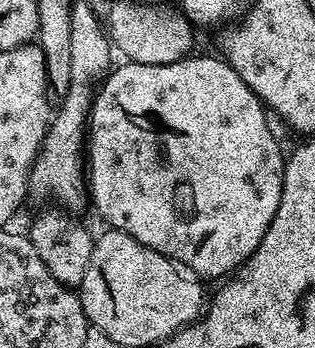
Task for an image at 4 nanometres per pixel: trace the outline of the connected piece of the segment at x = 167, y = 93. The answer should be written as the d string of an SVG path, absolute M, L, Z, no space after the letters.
M187 56L180 59L179 62L172 64L140 64L126 60L122 62L123 66L115 65L113 69L105 75L104 81L97 87L94 96L94 105L90 108L90 117L88 119L88 198L91 203L94 201L94 206L98 209L99 216L106 221L105 225L107 227L115 230L122 230L128 236L132 236L136 239L140 244L144 244L148 248L160 252L163 256L170 259L171 262L177 264L179 267L185 268L191 275L197 276L199 279L207 280L206 278L222 277L222 279L225 279L227 276L233 275L235 271L241 267L242 263L248 261L260 248L260 240L264 240L264 232L268 232L268 224L272 224L272 216L276 216L276 208L280 208L280 192L284 184L286 158L284 157L284 150L282 154L281 148L278 147L281 146L279 139L274 138L272 133L268 130L268 122L266 120L268 111L266 107L263 106L261 100L254 95L252 88L248 88L248 84L244 84L244 80L240 80L238 73L236 73L221 57L194 57L195 56Z

